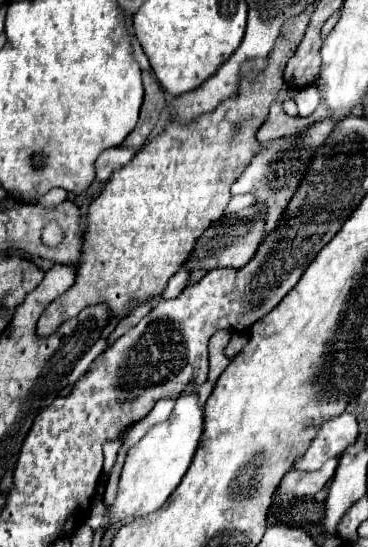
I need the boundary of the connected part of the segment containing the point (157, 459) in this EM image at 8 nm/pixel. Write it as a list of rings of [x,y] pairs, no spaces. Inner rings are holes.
[[[196,392],[184,394],[176,400],[176,406],[170,414],[168,420],[156,424],[126,456],[122,476],[120,476],[120,486],[118,486],[118,496],[114,500],[112,508],[106,508],[104,502],[96,502],[90,510],[88,524],[92,528],[108,526],[114,520],[122,518],[136,518],[136,516],[146,516],[154,510],[158,510],[166,498],[174,492],[174,488],[180,484],[182,476],[186,474],[194,452],[200,444],[204,432],[204,406],[200,406],[200,398]]]

